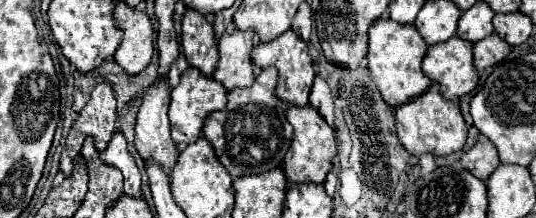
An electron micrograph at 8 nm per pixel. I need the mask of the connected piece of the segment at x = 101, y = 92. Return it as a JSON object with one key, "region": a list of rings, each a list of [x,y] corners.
{"region":[[[103,82],[93,88],[91,100],[79,112],[79,118],[71,126],[69,136],[67,136],[67,144],[61,152],[59,170],[65,174],[65,178],[71,176],[73,160],[79,156],[85,138],[91,136],[95,140],[97,152],[103,152],[107,148],[111,136],[115,134],[115,120],[117,120],[115,102],[117,100],[113,96],[111,84]]]}

